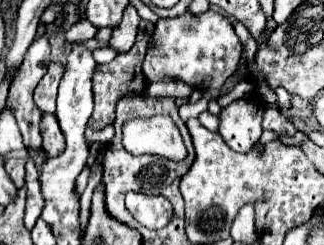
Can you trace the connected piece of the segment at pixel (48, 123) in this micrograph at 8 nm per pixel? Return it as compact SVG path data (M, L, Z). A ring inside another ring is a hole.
M44 113L44 119L40 123L42 133L42 149L48 157L56 157L64 149L64 135L60 131L60 125L52 113Z

